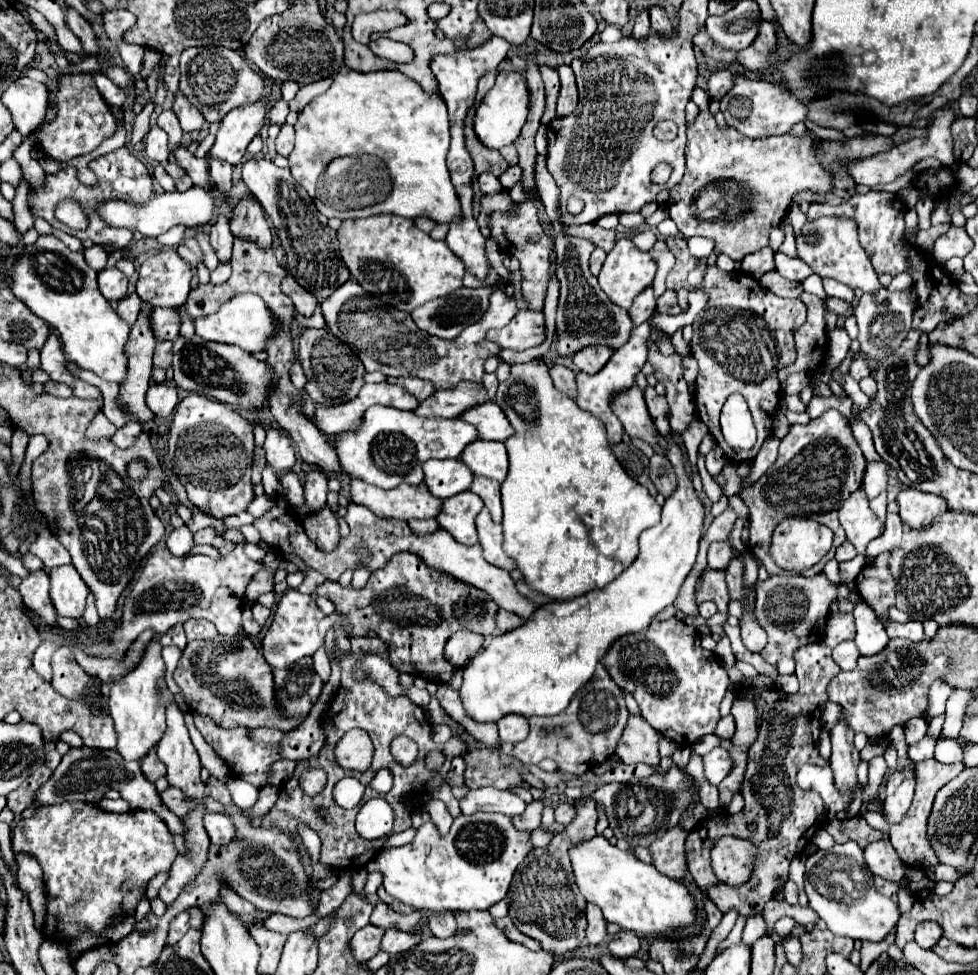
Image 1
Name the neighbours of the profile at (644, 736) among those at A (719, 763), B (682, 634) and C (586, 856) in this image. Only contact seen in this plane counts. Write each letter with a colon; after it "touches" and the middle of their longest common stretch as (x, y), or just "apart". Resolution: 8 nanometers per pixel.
A: apart
B: touches (651, 725)
C: apart

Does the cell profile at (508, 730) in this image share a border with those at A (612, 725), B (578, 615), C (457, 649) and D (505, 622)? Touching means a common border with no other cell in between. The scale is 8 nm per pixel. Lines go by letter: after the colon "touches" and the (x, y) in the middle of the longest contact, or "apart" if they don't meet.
A: touches (527, 734)
B: touches (511, 713)
C: apart
D: apart

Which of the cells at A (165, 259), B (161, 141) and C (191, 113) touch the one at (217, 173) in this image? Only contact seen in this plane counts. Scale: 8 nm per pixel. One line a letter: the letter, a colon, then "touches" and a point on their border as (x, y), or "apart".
A: apart
B: apart
C: apart

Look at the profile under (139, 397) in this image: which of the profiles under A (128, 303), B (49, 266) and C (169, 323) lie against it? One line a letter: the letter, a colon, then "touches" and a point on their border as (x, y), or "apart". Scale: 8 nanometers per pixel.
A: touches (137, 314)
B: touches (126, 356)
C: touches (152, 325)

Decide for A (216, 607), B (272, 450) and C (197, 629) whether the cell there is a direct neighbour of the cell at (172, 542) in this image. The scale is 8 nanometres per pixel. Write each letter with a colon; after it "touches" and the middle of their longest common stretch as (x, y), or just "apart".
A: touches (171, 552)
B: apart
C: apart

